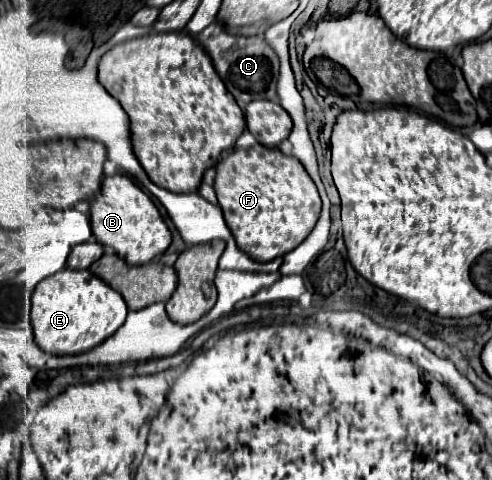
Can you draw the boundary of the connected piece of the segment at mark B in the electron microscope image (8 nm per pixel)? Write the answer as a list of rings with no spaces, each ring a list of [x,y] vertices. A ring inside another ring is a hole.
[[[120,172],[104,176],[100,192],[90,200],[90,228],[98,244],[114,248],[114,252],[128,264],[146,264],[154,256],[160,256],[172,242],[172,234],[154,202]]]

